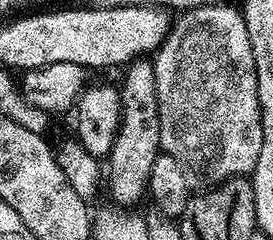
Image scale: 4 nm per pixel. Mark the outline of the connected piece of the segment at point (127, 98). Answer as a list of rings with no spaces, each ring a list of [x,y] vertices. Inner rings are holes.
[[[150,58],[131,60],[125,65],[120,83],[122,98],[122,113],[120,126],[116,134],[116,142],[108,157],[108,171],[104,176],[105,187],[110,187],[109,199],[113,203],[133,209],[147,195],[152,162],[160,153],[160,112],[156,98],[156,70],[154,61]]]

